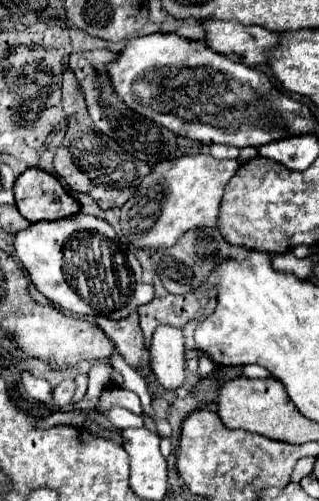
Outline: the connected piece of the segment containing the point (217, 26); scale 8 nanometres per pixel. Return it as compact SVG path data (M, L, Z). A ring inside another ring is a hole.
M201 21L205 29L203 43L243 65L263 65L265 51L277 45L277 35L263 27L247 27L237 21Z

